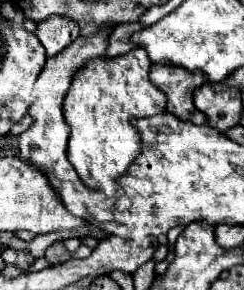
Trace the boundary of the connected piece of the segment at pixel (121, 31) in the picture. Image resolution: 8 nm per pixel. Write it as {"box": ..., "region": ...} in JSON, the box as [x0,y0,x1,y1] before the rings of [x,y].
{"box":[104,22,142,58],"region":[[[134,22],[134,24],[118,24],[112,32],[110,32],[110,38],[108,38],[108,48],[106,48],[106,54],[104,58],[112,58],[112,56],[120,56],[120,54],[126,54],[130,48],[136,48],[132,42],[130,42],[130,36],[140,30],[142,24]]]}

